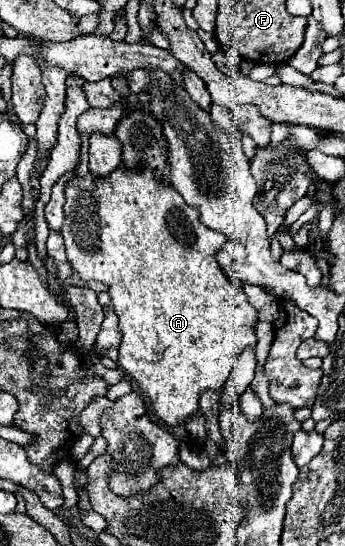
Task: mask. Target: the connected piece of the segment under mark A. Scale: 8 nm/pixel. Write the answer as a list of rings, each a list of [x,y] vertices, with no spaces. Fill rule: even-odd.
[[[119,166],[117,170],[113,170],[111,174],[107,174],[103,178],[93,176],[91,172],[87,172],[83,178],[73,176],[69,180],[69,184],[67,184],[65,194],[67,194],[65,224],[61,228],[61,234],[63,234],[63,240],[65,240],[67,260],[83,280],[99,280],[99,282],[109,286],[109,296],[113,300],[115,314],[119,316],[119,330],[123,332],[123,342],[119,346],[119,362],[121,362],[121,366],[139,384],[143,394],[147,394],[147,398],[151,400],[151,408],[153,408],[157,418],[161,418],[167,426],[175,426],[175,424],[185,422],[187,416],[191,416],[191,414],[195,414],[199,410],[199,394],[205,392],[205,390],[221,390],[225,386],[225,382],[229,378],[229,372],[235,366],[239,354],[247,346],[257,344],[257,336],[255,336],[257,310],[247,302],[245,292],[241,288],[235,288],[231,284],[231,280],[227,280],[227,276],[223,276],[223,270],[219,268],[219,264],[215,260],[215,252],[223,244],[225,236],[215,232],[215,230],[209,230],[207,226],[203,226],[201,220],[199,220],[199,210],[189,206],[189,204],[185,204],[185,200],[179,196],[179,192],[175,192],[175,188],[171,184],[159,182],[149,168],[129,170],[125,166]]]

